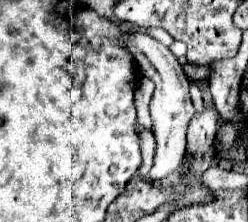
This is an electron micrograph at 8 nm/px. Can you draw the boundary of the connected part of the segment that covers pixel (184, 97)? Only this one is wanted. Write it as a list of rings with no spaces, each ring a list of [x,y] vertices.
[[[130,33],[130,47],[132,47],[132,53],[136,55],[136,61],[142,69],[142,73],[156,83],[156,91],[150,101],[152,129],[154,129],[154,137],[156,137],[156,155],[154,155],[154,165],[148,173],[148,179],[160,181],[160,179],[168,177],[172,171],[176,171],[182,165],[184,155],[186,155],[184,153],[186,151],[186,131],[188,131],[190,119],[196,113],[192,99],[190,99],[190,91],[188,91],[190,83],[188,83],[178,59],[162,43],[154,41],[148,35]]]

